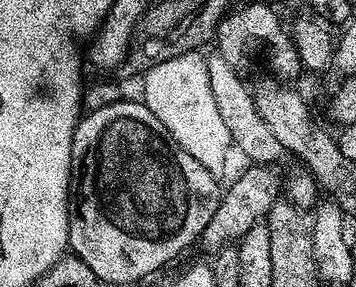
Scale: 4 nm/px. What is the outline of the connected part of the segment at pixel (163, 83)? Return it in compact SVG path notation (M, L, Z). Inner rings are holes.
M197 51L166 59L166 63L158 63L143 74L142 81L142 100L150 111L154 111L154 119L166 127L186 155L194 155L194 159L198 159L198 163L202 163L202 167L206 167L213 177L223 178L224 168L228 165L228 152L233 152L234 146L214 101L205 54Z

